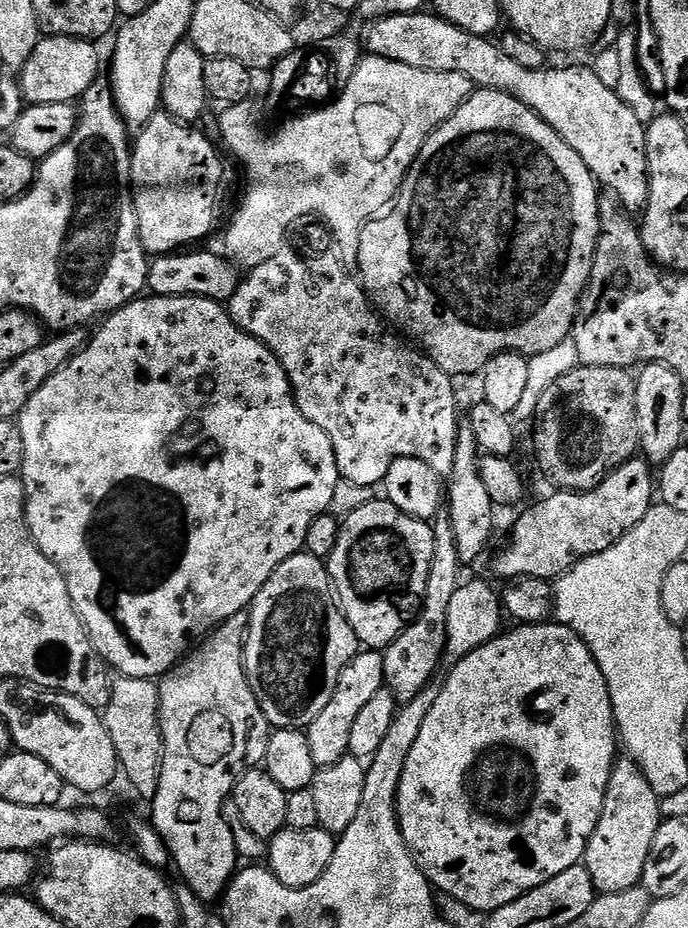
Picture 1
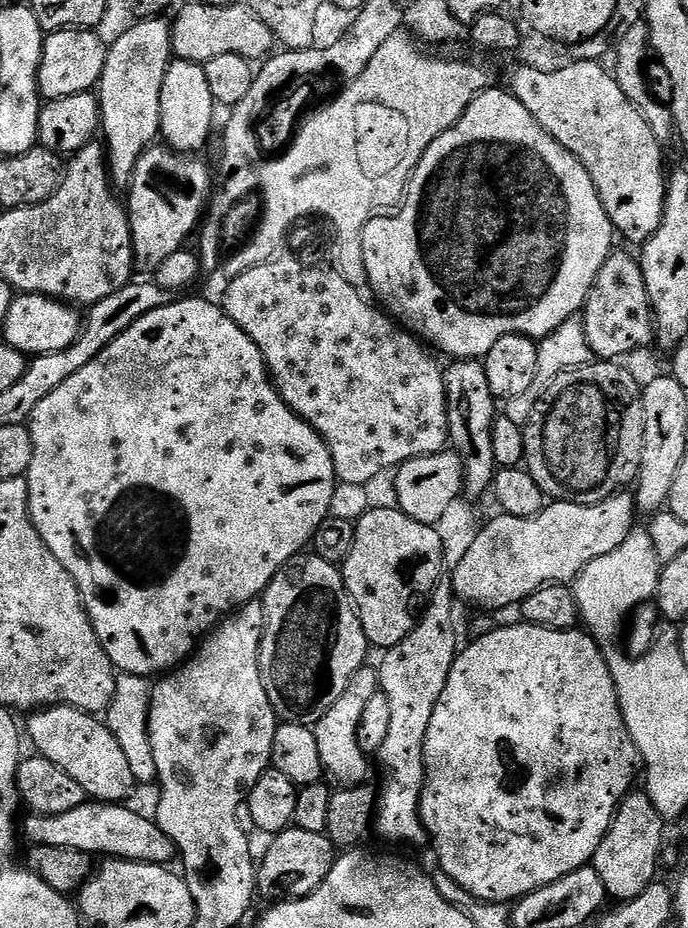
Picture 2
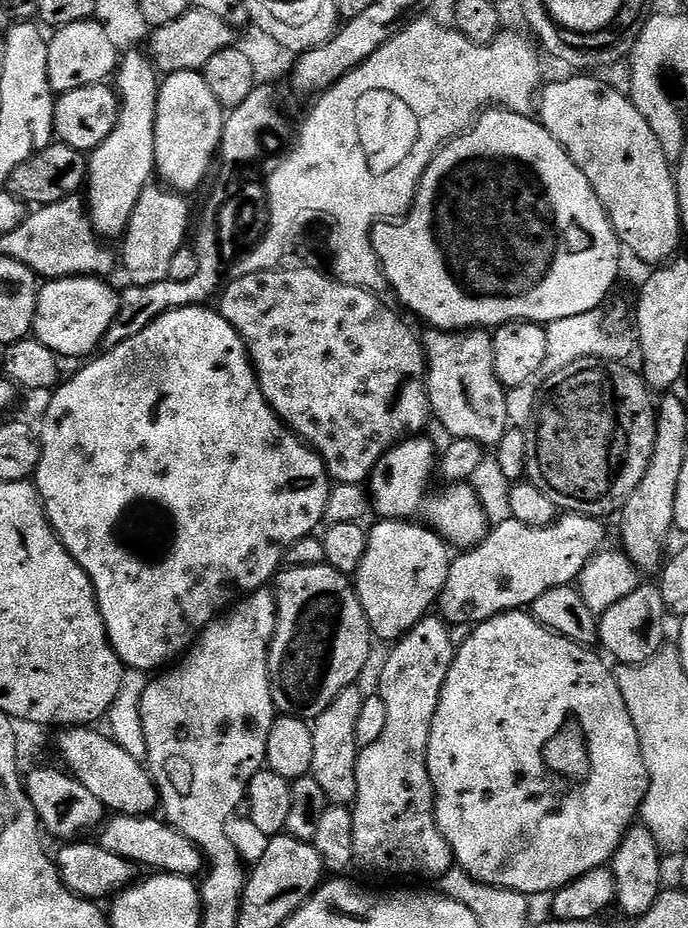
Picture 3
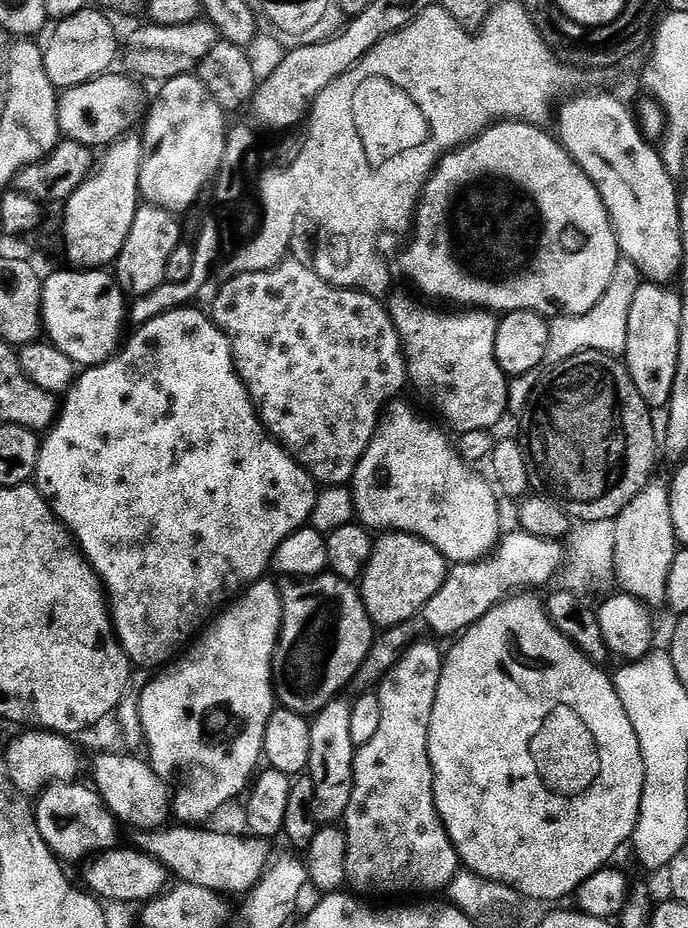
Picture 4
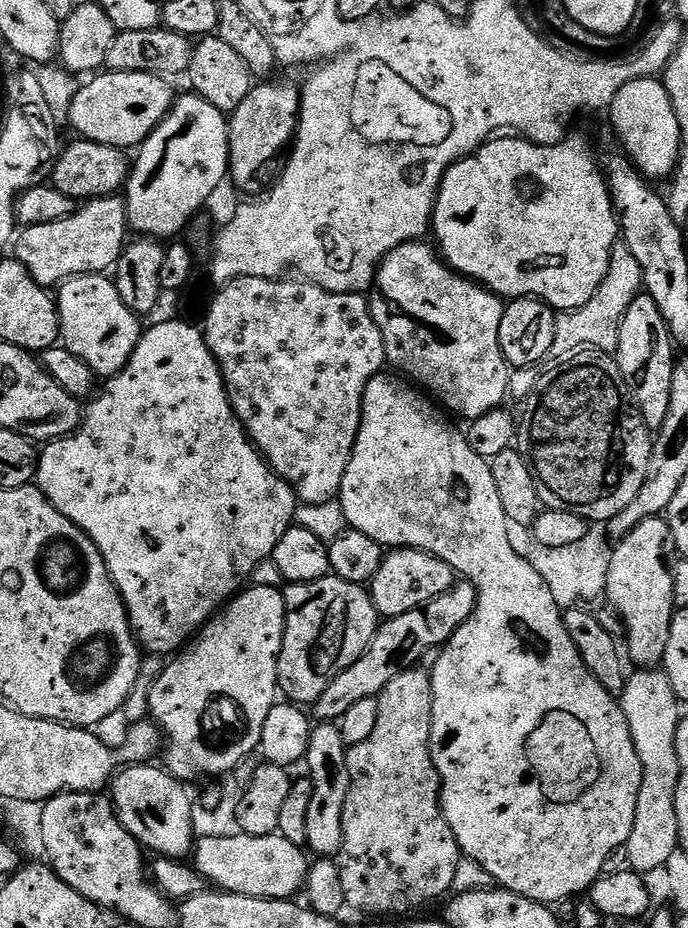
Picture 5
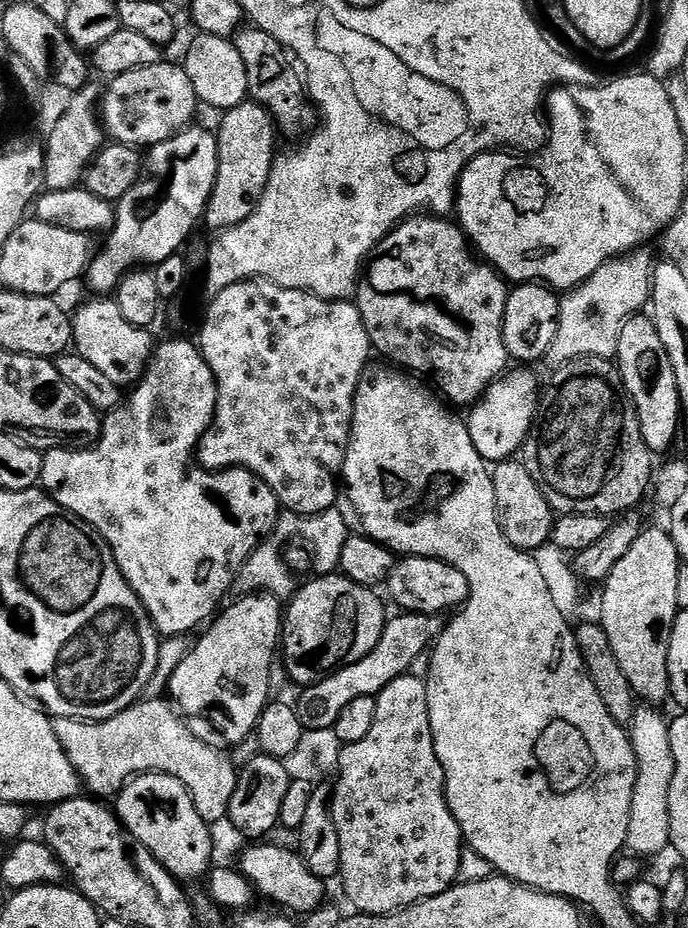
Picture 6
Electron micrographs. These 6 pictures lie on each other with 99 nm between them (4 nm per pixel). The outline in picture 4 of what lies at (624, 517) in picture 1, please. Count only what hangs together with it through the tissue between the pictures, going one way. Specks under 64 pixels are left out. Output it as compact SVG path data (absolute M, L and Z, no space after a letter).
M521 531L505 535L487 558L476 560L473 564L452 564L449 567L442 590L438 590L438 594L434 594L424 607L422 620L432 627L436 636L459 637L501 600L521 590L540 590L536 588L551 580L553 582L561 571L564 558L565 549L557 541L534 538L534 534Z

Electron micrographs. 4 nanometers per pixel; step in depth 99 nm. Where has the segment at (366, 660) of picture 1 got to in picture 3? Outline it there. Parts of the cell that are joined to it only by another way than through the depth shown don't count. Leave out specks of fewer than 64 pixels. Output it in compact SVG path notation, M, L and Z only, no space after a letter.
M353 686L342 690L326 710L317 716L312 724L314 734L314 762L311 775L322 786L322 794L326 794L329 805L351 806L356 803L358 782L356 781L356 758L358 749L354 738L355 723L362 711L365 693L359 692L359 687Z

